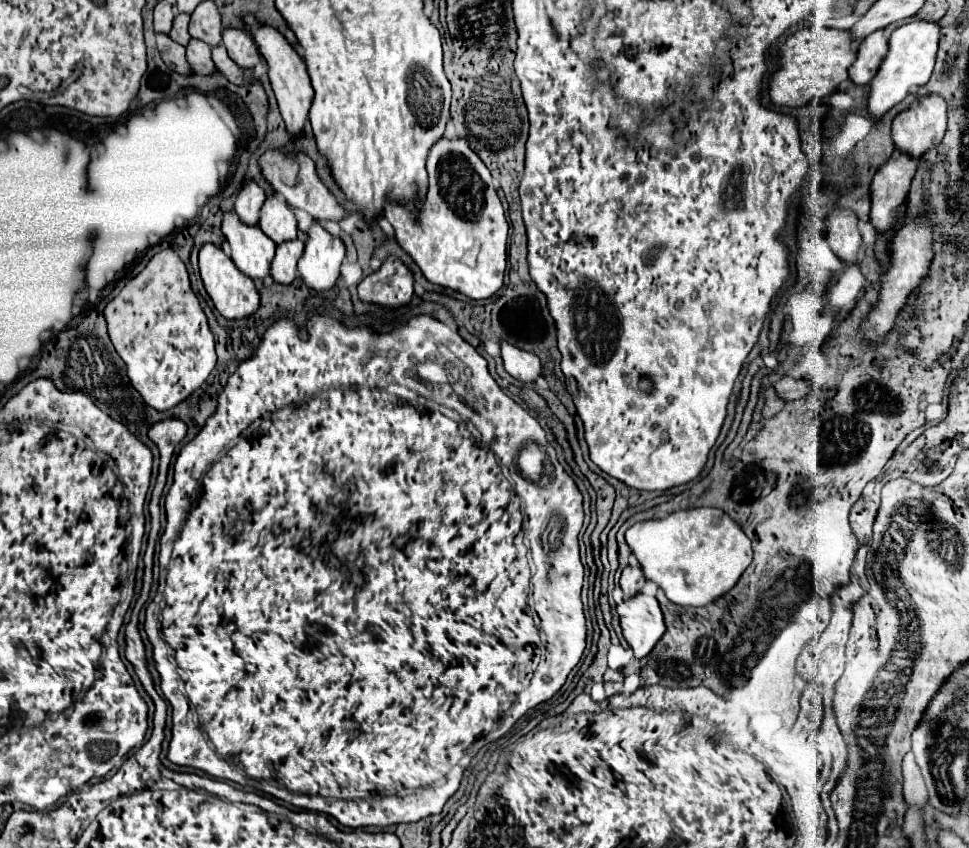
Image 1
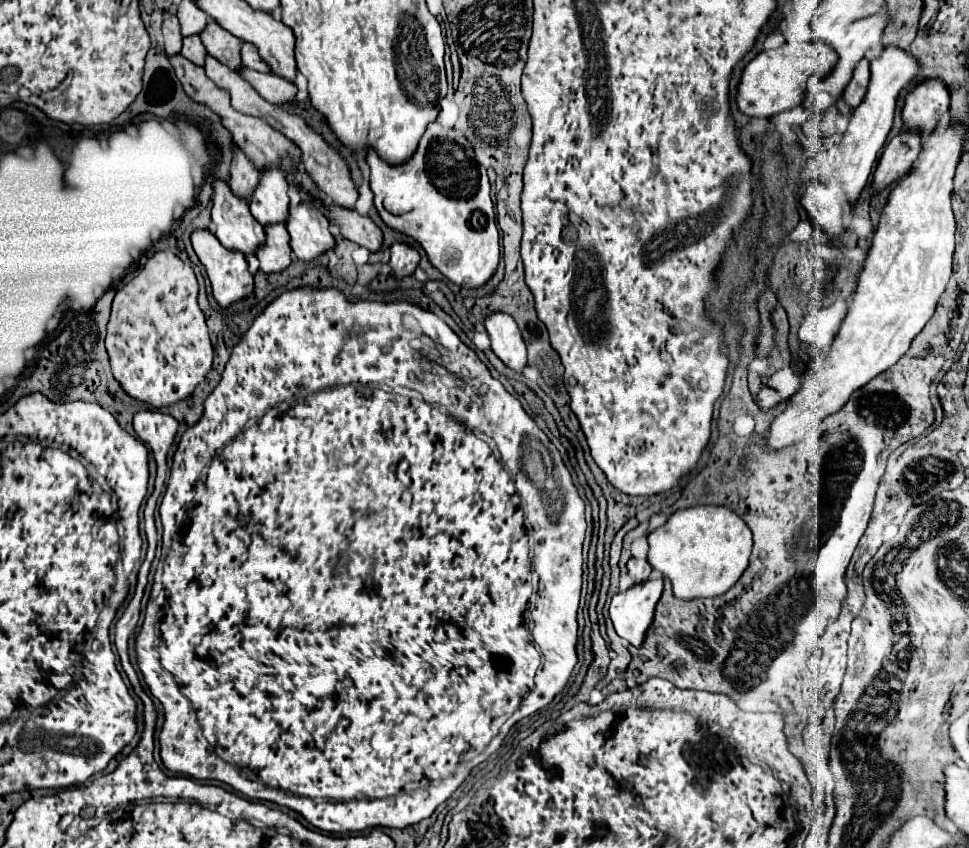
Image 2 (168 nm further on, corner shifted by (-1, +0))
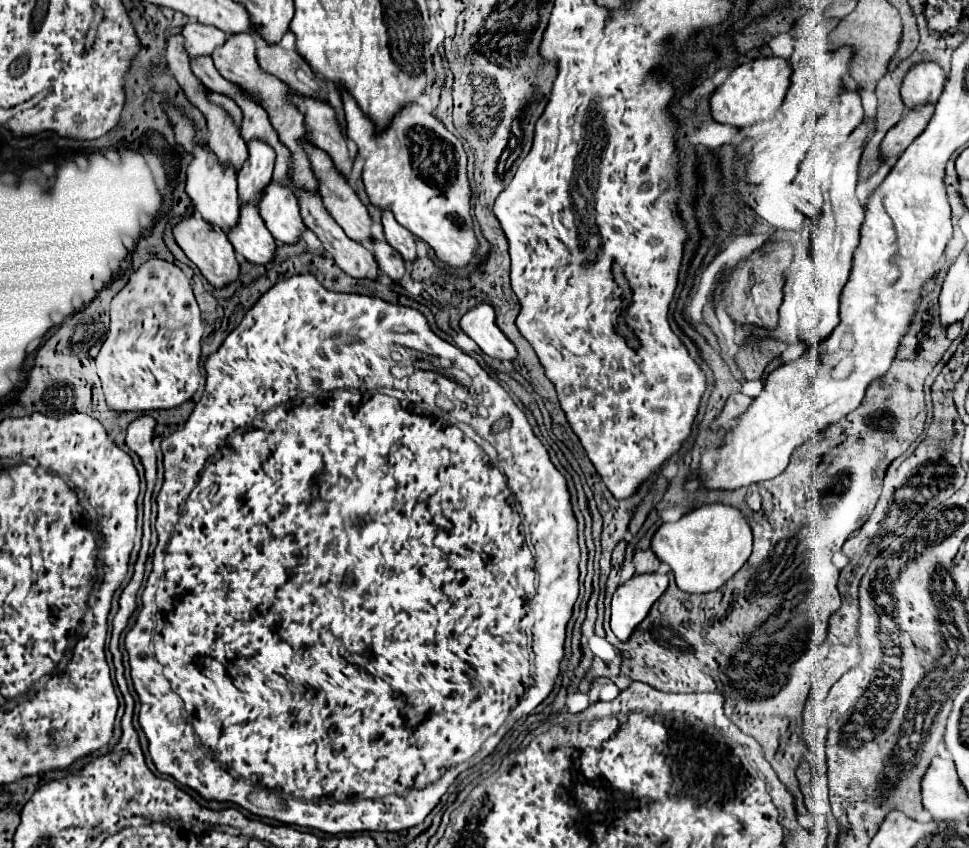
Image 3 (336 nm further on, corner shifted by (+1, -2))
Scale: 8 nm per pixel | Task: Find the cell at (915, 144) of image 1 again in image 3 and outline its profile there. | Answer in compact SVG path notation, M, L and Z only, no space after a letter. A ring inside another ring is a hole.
M917 62L905 74L901 86L901 98L905 106L937 104L945 84L945 72L937 62Z

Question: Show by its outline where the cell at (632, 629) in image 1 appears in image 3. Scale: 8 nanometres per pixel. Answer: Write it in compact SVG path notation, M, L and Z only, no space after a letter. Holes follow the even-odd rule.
M635 574L615 590L611 602L611 630L619 640L625 642L631 636L655 600L667 590L667 584L667 574Z

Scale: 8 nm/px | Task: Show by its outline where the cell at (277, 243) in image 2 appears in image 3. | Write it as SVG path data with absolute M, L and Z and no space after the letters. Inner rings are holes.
M241 204L241 224L227 232L235 252L253 264L267 264L275 254L275 240L255 204Z

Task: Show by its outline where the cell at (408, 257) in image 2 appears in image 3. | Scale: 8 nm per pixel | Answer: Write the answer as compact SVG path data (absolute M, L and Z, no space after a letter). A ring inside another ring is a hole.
M381 210L381 222L385 228L387 242L403 256L403 260L407 260L407 262L415 260L415 256L417 256L415 236L405 226L401 226L389 210Z

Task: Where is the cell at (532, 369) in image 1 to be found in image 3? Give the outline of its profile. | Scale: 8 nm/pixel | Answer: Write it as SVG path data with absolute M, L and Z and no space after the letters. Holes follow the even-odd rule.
M477 304L475 308L467 310L459 322L461 330L475 340L475 344L491 358L499 360L515 360L517 350L505 334L495 324L495 312L491 304Z

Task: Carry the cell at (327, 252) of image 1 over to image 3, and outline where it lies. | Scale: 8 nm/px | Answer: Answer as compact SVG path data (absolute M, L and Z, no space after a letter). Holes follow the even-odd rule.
M267 184L261 190L257 208L267 230L275 236L275 240L281 240L285 244L297 242L305 224L299 214L297 198L287 184Z

